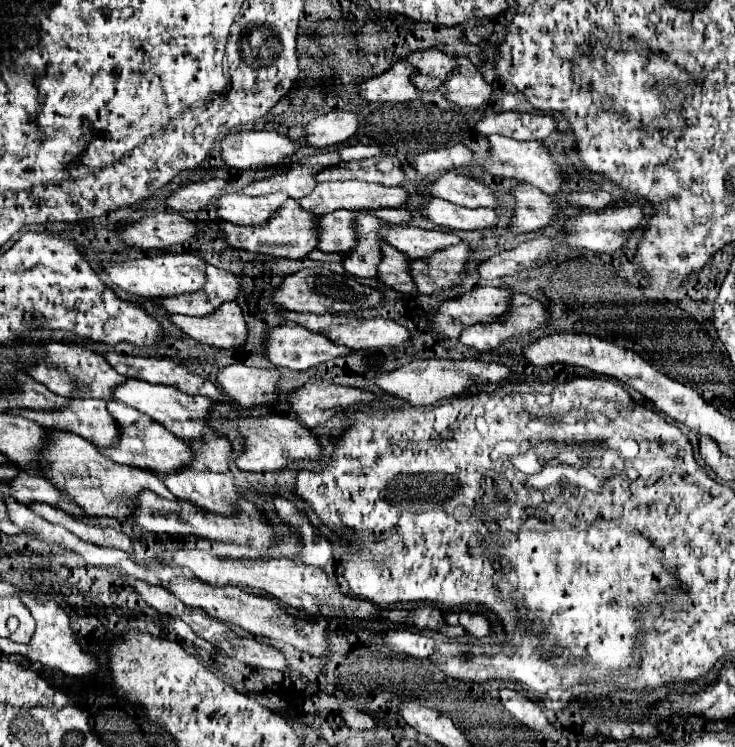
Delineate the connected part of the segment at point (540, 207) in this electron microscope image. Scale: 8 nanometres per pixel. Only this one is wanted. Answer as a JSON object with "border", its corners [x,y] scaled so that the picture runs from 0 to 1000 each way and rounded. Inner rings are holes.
{"border":[[[703,246],[693,254],[693,260],[701,265],[701,284],[695,300],[690,303],[693,311],[728,311],[758,295],[758,268],[747,260],[728,254],[722,246]]]}

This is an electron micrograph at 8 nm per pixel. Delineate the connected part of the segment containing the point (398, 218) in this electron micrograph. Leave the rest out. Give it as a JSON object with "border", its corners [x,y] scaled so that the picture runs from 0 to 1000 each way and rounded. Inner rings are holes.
{"border":[[[548,273],[546,278],[516,278],[513,284],[507,284],[513,292],[529,297],[529,300],[554,300],[565,286],[556,284],[556,278]]]}

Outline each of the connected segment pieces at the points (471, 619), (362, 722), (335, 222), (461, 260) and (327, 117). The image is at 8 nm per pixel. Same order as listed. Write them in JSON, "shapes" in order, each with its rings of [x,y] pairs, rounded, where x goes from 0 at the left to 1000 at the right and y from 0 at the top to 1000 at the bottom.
{"shapes":[[[[608,819],[605,822],[605,830],[611,835],[624,835],[638,851],[646,851],[646,854],[657,854],[665,849],[665,833],[654,825],[654,822],[635,822],[635,819]]],[[[472,945],[467,950],[467,964],[475,975],[483,975],[483,977],[507,977],[507,975],[513,975],[510,967],[502,959],[486,953],[480,945]]],[[[450,284],[442,289],[431,289],[431,335],[437,337],[472,337],[483,329],[480,311],[480,289],[483,284]]],[[[630,324],[597,337],[586,337],[573,348],[559,348],[556,367],[570,394],[589,394],[624,375],[635,351],[635,329]]],[[[469,147],[445,150],[415,166],[418,190],[420,190],[420,195],[429,195],[429,198],[467,193],[486,177],[486,171],[488,171],[486,155],[480,150],[469,150]]]]}

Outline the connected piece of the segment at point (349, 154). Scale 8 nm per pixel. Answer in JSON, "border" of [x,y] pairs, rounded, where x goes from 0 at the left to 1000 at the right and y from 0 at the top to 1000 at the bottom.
{"border":[[[483,193],[483,195],[467,195],[461,198],[461,209],[467,214],[491,214],[491,212],[505,212],[505,209],[518,209],[521,201],[513,195],[497,195],[497,193]]]}

